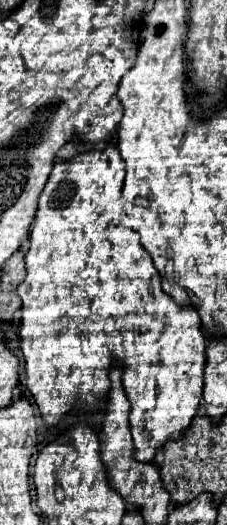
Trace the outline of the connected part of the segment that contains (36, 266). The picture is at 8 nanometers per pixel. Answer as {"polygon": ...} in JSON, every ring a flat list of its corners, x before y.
{"polygon":[[72,142,70,146,64,146,58,152,58,164,54,164,50,180,38,200,38,212,36,220,30,232,30,248,26,252,26,280,18,286,18,296,22,300,22,322,20,322,20,350,24,354,24,370,26,370,26,390,32,394,34,404,38,406,44,422,48,428,56,426,76,404,84,404,88,412,94,412,102,400,108,400,110,392,110,380,108,370,114,368,114,362,124,368,122,372,122,386,126,392,126,398,130,400,130,432,134,438,134,460,138,462,154,462,156,450,162,448,170,440,178,440,186,434,186,430,192,424,192,418,198,414,200,402,202,402,202,386,204,386,204,362,206,362,206,334,202,330,200,318,194,312,194,308,180,308,162,292,158,270,154,268,150,254,142,248,138,242,138,234,128,228,128,216,124,210,122,200,122,188,126,180,126,162,120,158,118,148,114,144,108,144,106,150,90,150,90,152,78,152,78,142]]}

